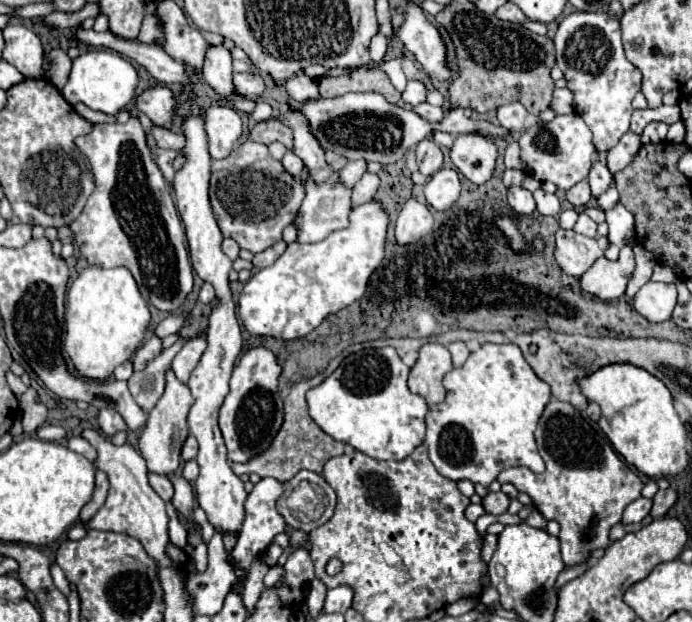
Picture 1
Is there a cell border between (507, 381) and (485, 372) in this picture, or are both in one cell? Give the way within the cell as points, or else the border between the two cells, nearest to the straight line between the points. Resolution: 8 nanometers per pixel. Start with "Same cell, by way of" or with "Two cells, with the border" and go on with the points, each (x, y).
Same cell, by way of (487, 380)

